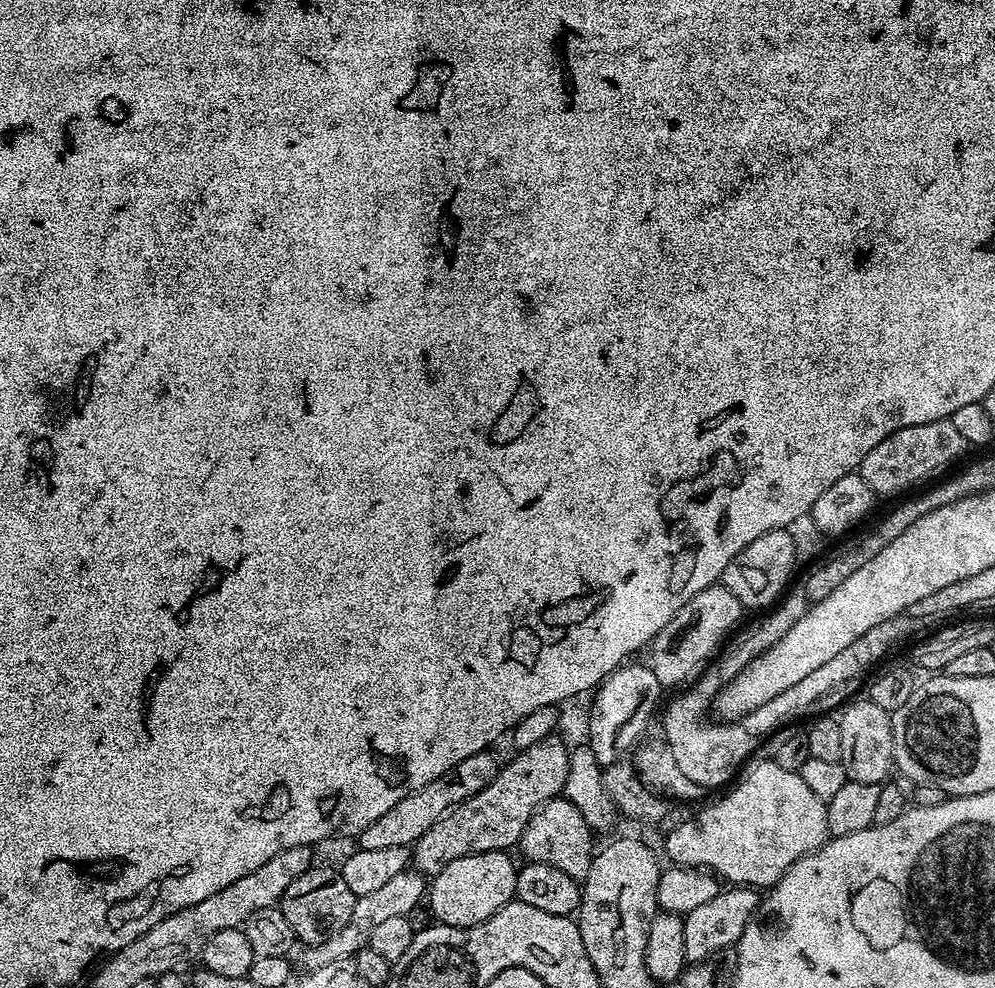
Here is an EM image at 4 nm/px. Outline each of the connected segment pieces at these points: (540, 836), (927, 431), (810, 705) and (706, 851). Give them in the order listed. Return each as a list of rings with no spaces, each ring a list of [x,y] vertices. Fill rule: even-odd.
[[[563,798],[546,800],[537,808],[526,828],[522,830],[518,852],[525,856],[523,858],[525,861],[555,866],[556,869],[562,870],[562,874],[570,874],[570,878],[583,882],[594,855],[592,836],[593,829],[588,827],[578,808],[569,800]]]
[[[951,419],[926,422],[922,426],[906,426],[882,438],[882,442],[878,442],[878,446],[874,446],[874,450],[870,450],[866,458],[862,458],[858,474],[877,497],[896,496],[915,484],[927,485],[935,481],[935,476],[943,468],[950,467],[968,447],[966,438],[958,434]]]
[[[872,656],[872,660],[868,660],[868,664],[856,664],[856,668],[852,668],[852,672],[848,672],[848,676],[840,676],[840,680],[832,680],[832,684],[826,686],[820,685],[820,672],[824,672],[824,664],[818,666],[818,670],[814,670],[814,674],[806,674],[806,678],[802,678],[802,682],[795,683],[788,690],[782,690],[782,694],[778,694],[776,698],[770,698],[769,701],[758,706],[757,709],[746,713],[742,718],[742,726],[747,733],[757,738],[764,738],[775,732],[777,728],[795,721],[792,720],[795,716],[815,718],[831,713],[833,710],[848,704],[857,695],[855,692],[860,687],[860,691],[865,687],[870,673],[880,663],[881,661],[877,656]]]
[[[752,758],[740,769],[738,775],[735,777],[734,783],[727,791],[728,790],[729,792],[726,793],[725,796],[720,796],[713,804],[706,805],[697,816],[692,816],[689,820],[682,821],[681,824],[669,834],[668,856],[672,859],[669,861],[671,861],[673,865],[683,866],[685,868],[705,869],[715,874],[721,881],[727,882],[732,886],[747,886],[757,890],[767,890],[771,888],[773,884],[779,882],[781,874],[783,874],[790,865],[794,862],[798,862],[803,856],[809,856],[811,852],[815,852],[816,849],[822,847],[825,840],[829,839],[828,823],[826,822],[828,805],[825,801],[818,798],[818,794],[814,794],[807,788],[806,782],[802,782],[799,772],[782,770],[782,766],[774,766],[774,762],[763,758]]]

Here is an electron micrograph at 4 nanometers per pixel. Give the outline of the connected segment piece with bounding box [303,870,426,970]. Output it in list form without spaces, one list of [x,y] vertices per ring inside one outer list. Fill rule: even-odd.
[[[406,870],[402,874],[397,874],[394,878],[389,878],[380,889],[372,891],[371,894],[362,894],[356,897],[354,914],[350,914],[350,922],[346,922],[346,926],[342,926],[342,930],[338,930],[330,938],[326,938],[326,942],[318,942],[303,949],[305,969],[311,970],[322,966],[330,966],[355,957],[359,948],[367,948],[370,942],[370,933],[378,925],[385,920],[389,920],[389,918],[411,917],[413,915],[412,911],[419,904],[422,904],[425,896],[426,877],[424,873]]]

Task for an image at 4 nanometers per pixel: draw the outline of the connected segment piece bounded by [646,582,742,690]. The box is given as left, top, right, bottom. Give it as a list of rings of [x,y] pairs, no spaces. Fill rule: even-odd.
[[[723,583],[711,584],[706,590],[694,594],[662,630],[647,645],[646,663],[651,668],[654,678],[658,678],[661,689],[683,689],[699,679],[710,661],[721,651],[722,645],[733,635],[740,623],[742,605]],[[738,623],[738,624],[736,624]],[[733,627],[733,628],[732,628]]]

